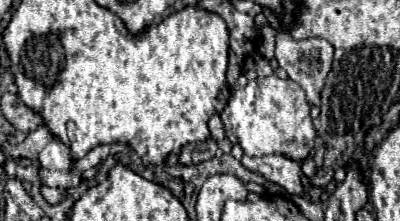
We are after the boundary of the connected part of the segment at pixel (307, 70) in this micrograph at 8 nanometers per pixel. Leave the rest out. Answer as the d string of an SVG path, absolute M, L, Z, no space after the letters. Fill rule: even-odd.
M278 32L278 36L276 36L276 60L278 60L278 66L284 68L288 72L288 76L304 88L308 104L320 106L320 92L324 88L324 80L326 80L326 76L332 68L332 60L334 60L332 44L324 38L294 40L290 34Z

